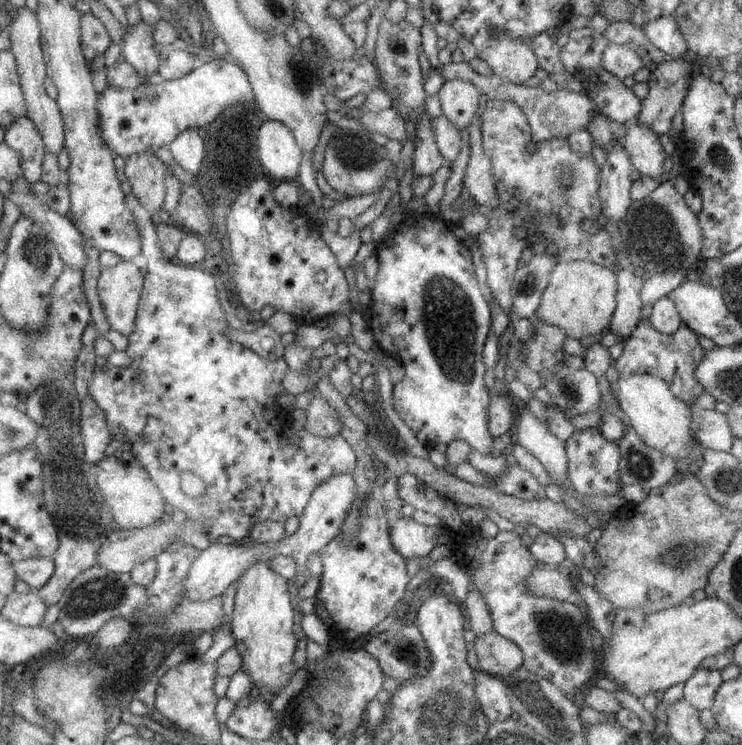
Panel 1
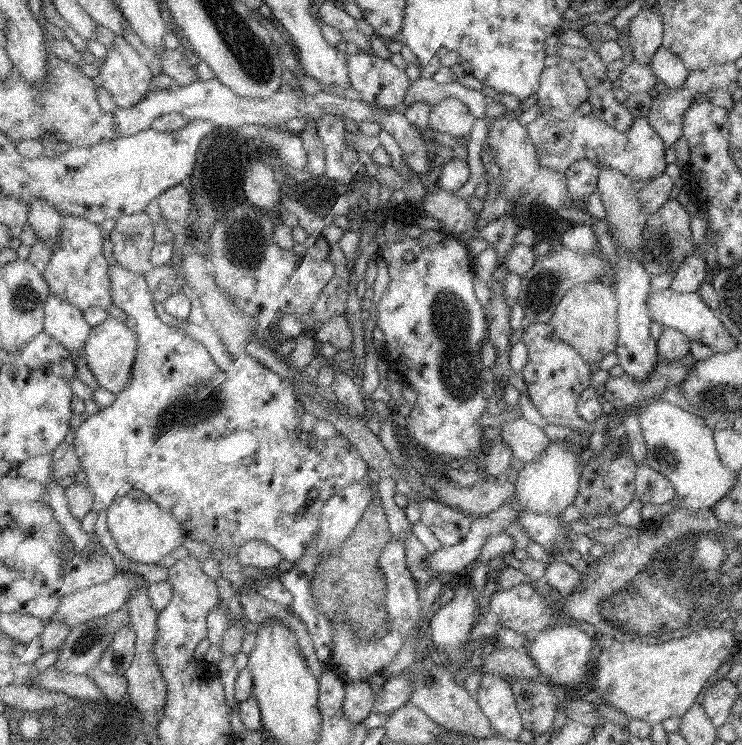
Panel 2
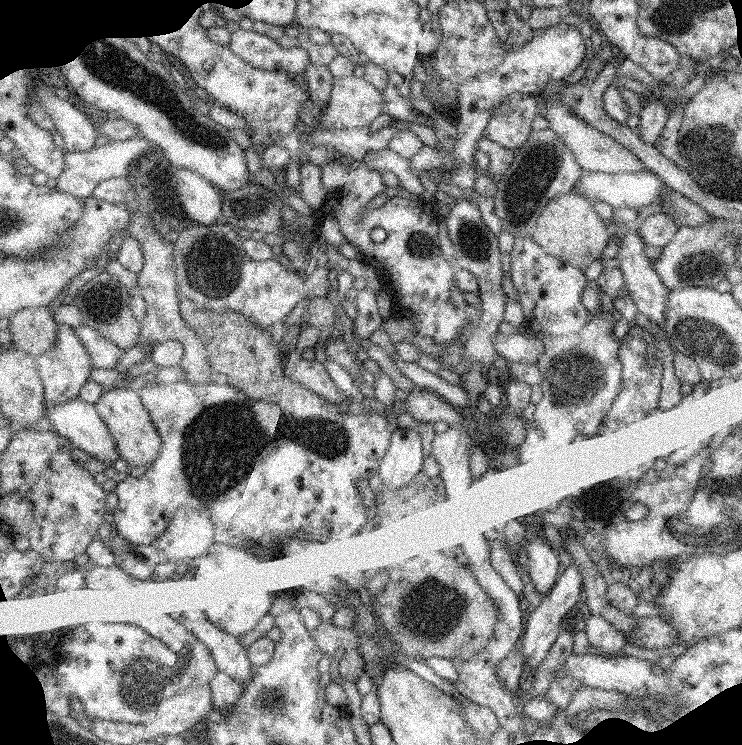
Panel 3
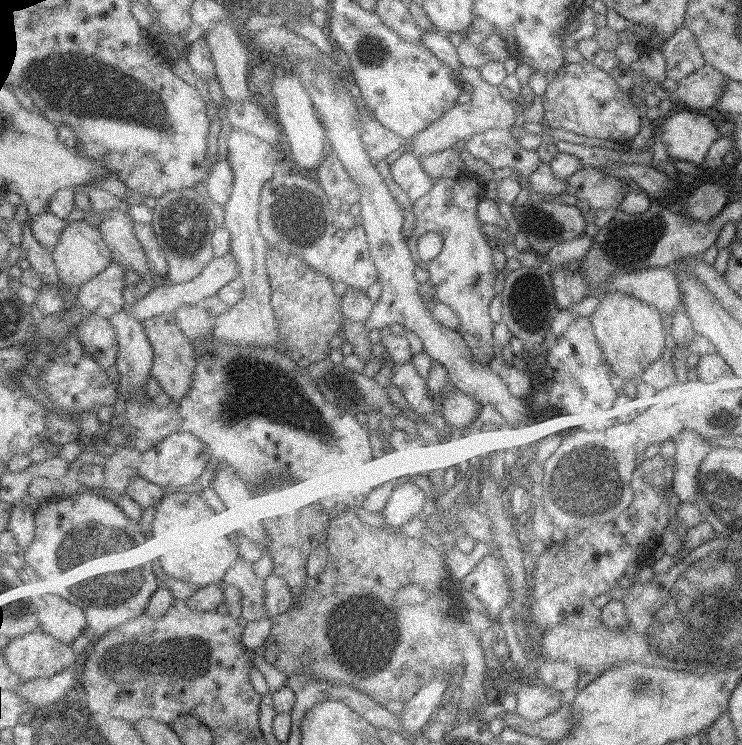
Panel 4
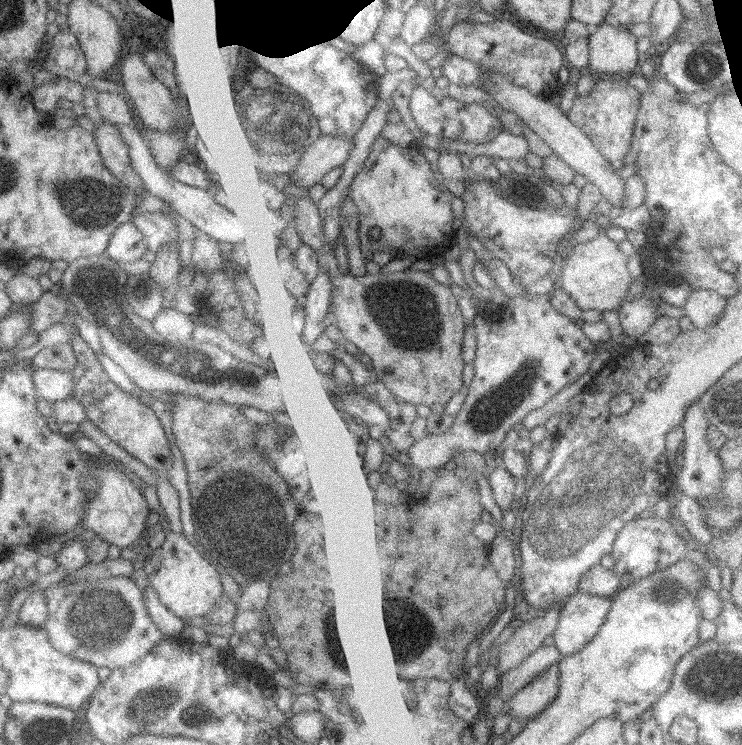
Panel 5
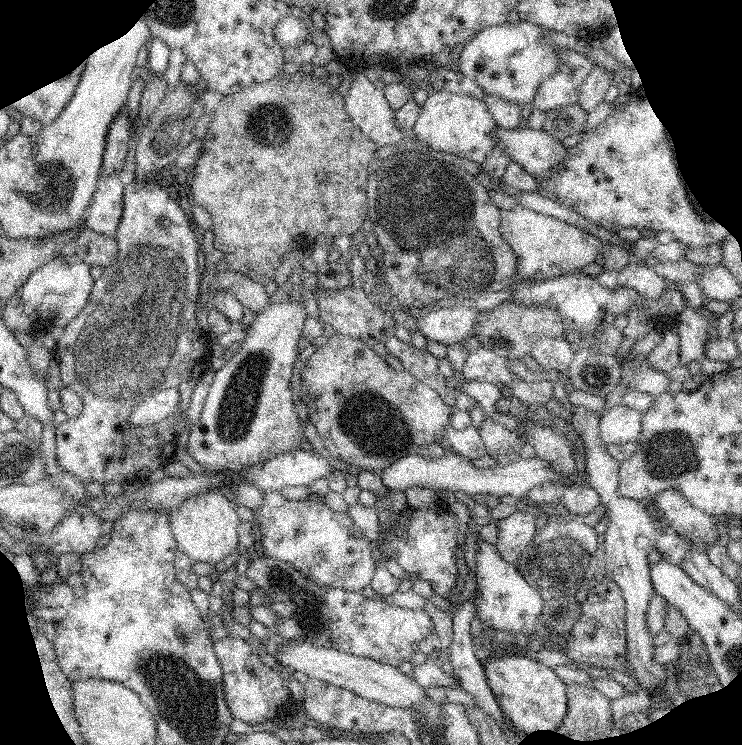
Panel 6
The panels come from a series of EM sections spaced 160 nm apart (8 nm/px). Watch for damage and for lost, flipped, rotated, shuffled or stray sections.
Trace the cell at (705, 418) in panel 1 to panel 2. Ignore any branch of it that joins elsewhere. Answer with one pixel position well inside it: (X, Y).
(733, 451)

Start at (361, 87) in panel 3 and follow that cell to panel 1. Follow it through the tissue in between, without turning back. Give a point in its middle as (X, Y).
(459, 100)

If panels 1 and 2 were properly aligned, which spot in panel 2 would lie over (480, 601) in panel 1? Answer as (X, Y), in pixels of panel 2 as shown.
(490, 622)

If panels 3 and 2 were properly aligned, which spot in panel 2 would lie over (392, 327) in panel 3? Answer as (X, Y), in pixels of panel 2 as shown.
(394, 362)

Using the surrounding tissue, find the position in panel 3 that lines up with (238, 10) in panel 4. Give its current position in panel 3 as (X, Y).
(94, 107)

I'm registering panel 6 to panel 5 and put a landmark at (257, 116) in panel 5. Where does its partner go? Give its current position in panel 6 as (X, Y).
(580, 566)

